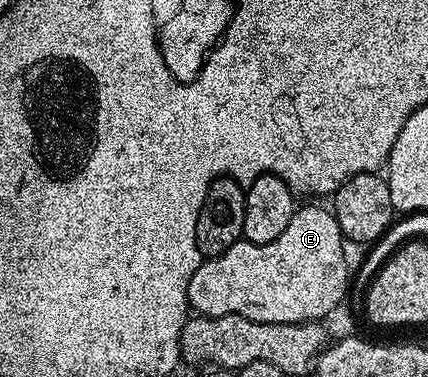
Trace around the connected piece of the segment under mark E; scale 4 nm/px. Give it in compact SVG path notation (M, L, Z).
M311 204L315 205L296 208L293 219L289 219L289 227L285 227L273 243L258 245L240 239L224 254L199 264L197 271L193 271L193 279L189 279L188 306L204 317L241 315L257 323L305 323L327 319L323 317L329 316L342 301L344 304L349 293L347 257L343 254L345 238L334 212L330 208L322 209L319 206L322 204Z

